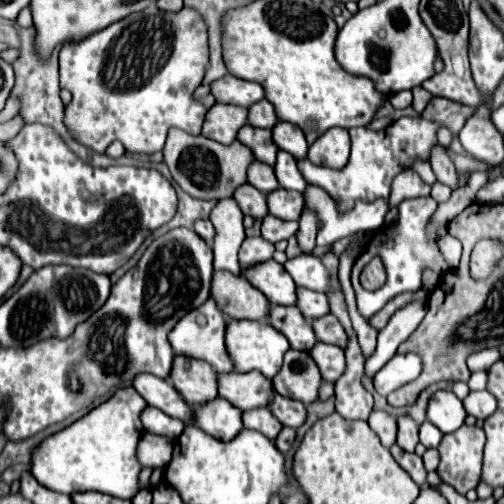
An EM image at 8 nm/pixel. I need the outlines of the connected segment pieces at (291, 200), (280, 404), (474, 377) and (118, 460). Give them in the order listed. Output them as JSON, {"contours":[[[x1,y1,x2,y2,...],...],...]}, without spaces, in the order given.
{"contours":[[[275,190,267,194,267,206,269,212,281,220,299,220,299,216,305,210,305,198,301,192,291,192,291,190]],[[275,394,273,402,271,402,271,412,283,426,289,426,293,430,303,426,307,420,307,410,303,404,299,404,297,400,291,400,291,398,283,398,279,394]],[[481,370,481,372,471,374,467,386,469,386,469,390,487,390,487,382,489,382,489,376,485,370]],[[127,386,117,390,113,398,93,408,81,420,47,438,33,452,31,474,45,488,69,496,77,492,101,492,115,498,131,500,141,490,137,442,143,432,141,412,145,410,145,406,147,402,139,396,139,392,135,392,135,388]]]}

